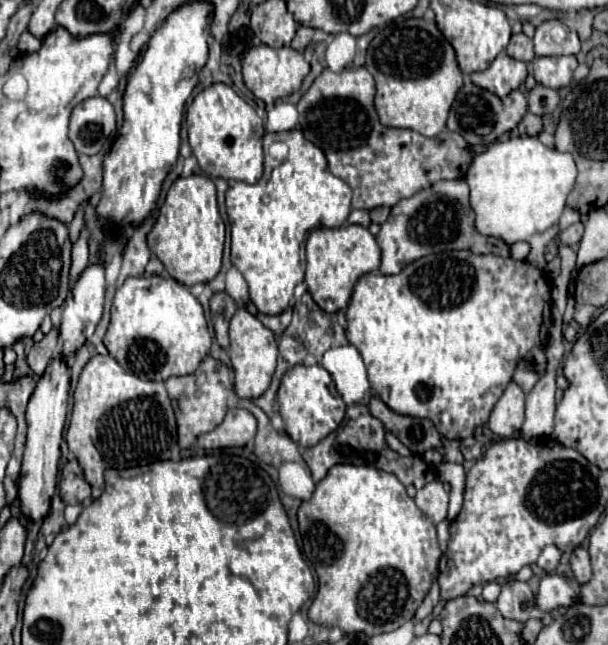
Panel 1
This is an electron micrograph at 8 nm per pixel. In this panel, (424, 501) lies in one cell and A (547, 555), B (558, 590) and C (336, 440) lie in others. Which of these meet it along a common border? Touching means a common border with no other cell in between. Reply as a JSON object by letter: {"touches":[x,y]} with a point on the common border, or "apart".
{"A":"apart","B":"apart","C":{"touches":[426,482]}}

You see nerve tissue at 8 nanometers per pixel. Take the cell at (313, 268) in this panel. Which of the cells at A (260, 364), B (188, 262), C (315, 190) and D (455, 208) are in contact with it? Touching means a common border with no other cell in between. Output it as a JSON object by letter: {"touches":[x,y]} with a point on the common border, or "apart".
{"A":"apart","B":"apart","C":{"touches":[306,240]},"D":{"touches":[380,253]}}

